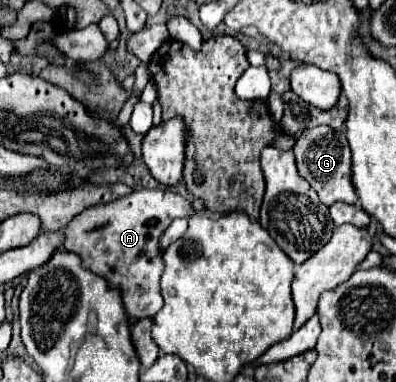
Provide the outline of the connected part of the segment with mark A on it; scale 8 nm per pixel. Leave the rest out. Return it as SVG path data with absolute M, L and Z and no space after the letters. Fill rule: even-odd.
M172 190L132 192L130 196L86 208L80 216L74 216L62 230L64 248L80 254L84 268L104 276L110 286L118 286L122 290L122 302L132 318L148 318L162 308L160 274L164 260L160 236L174 218L188 218L192 214L198 214L198 210L194 210L190 200Z

